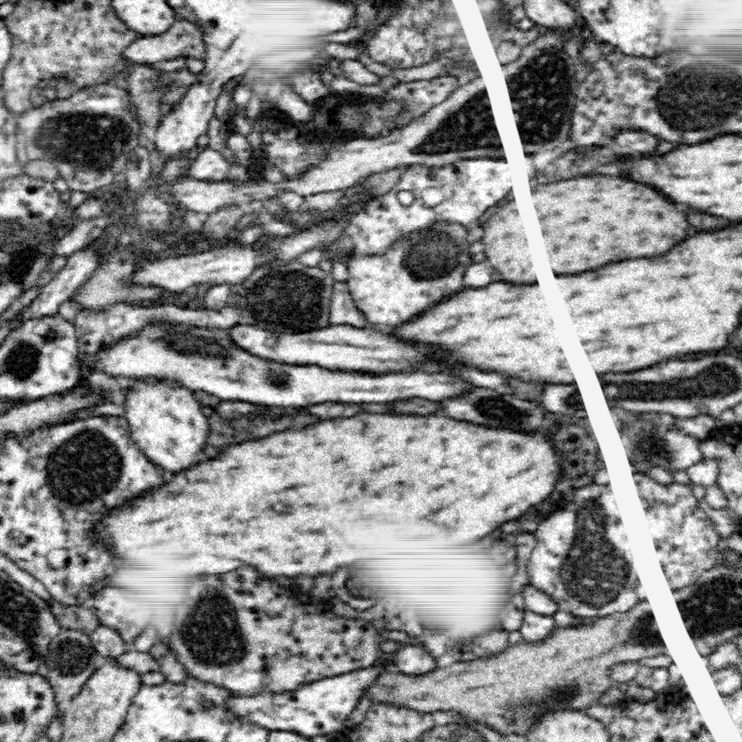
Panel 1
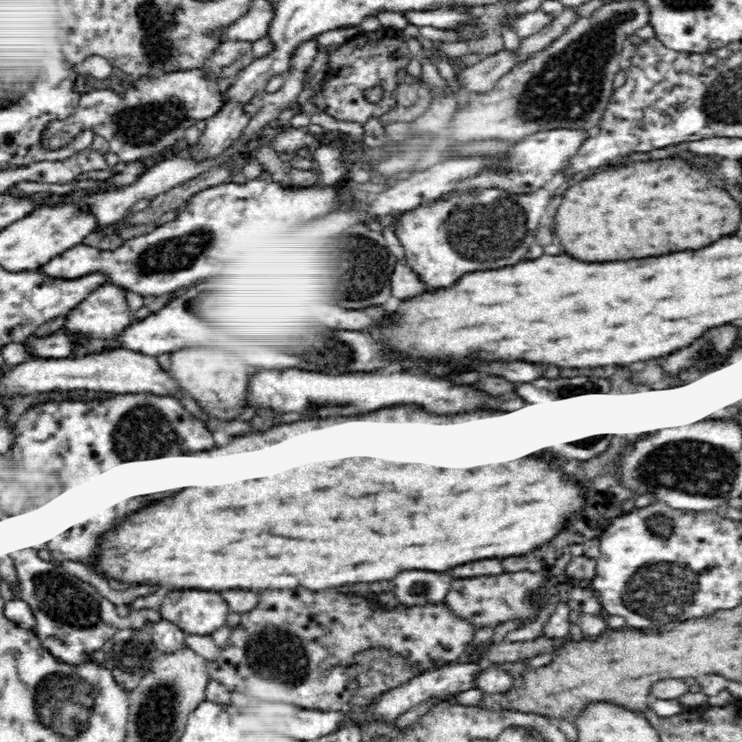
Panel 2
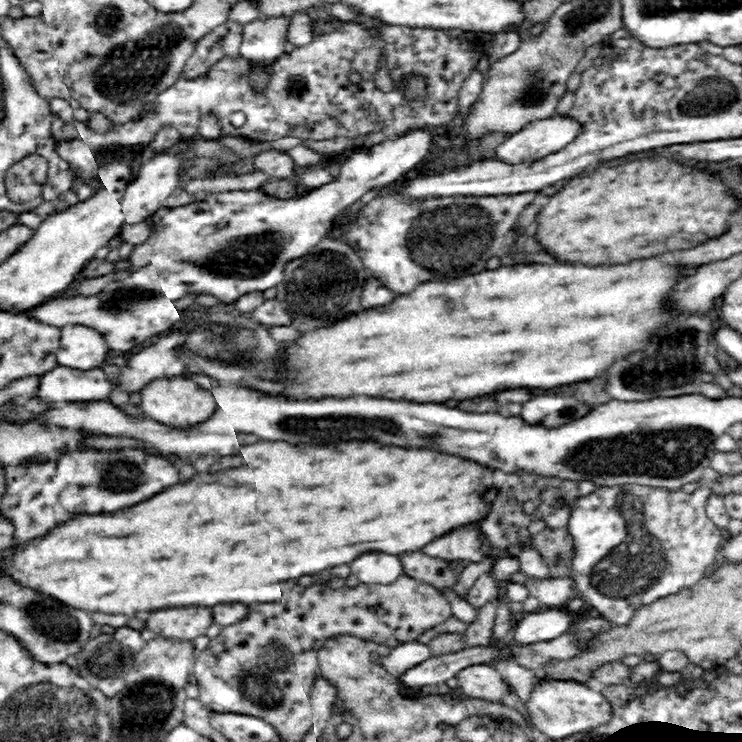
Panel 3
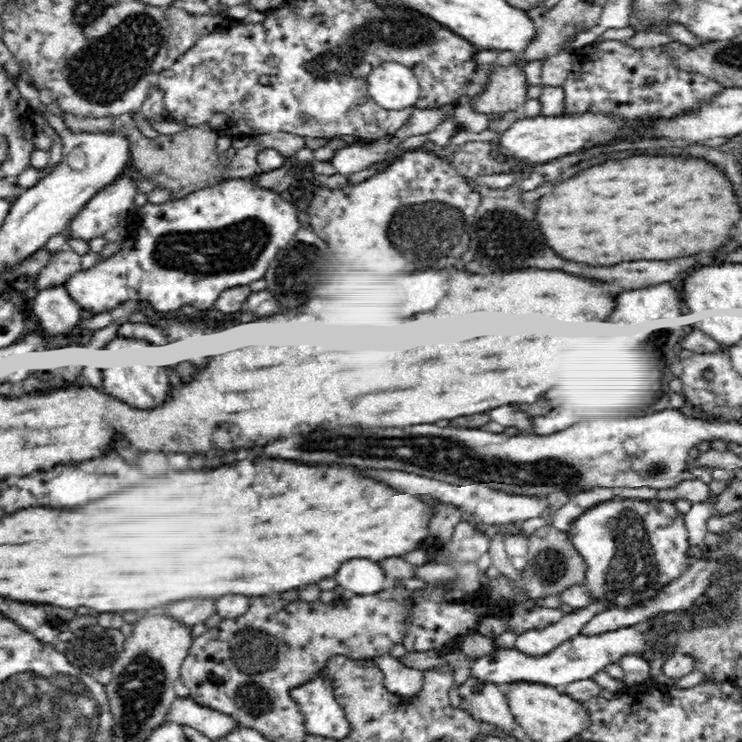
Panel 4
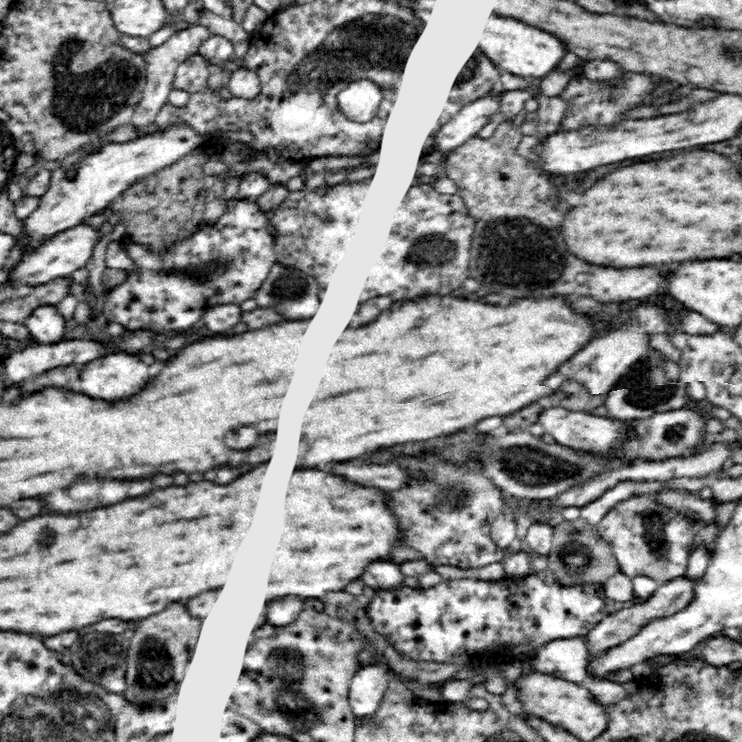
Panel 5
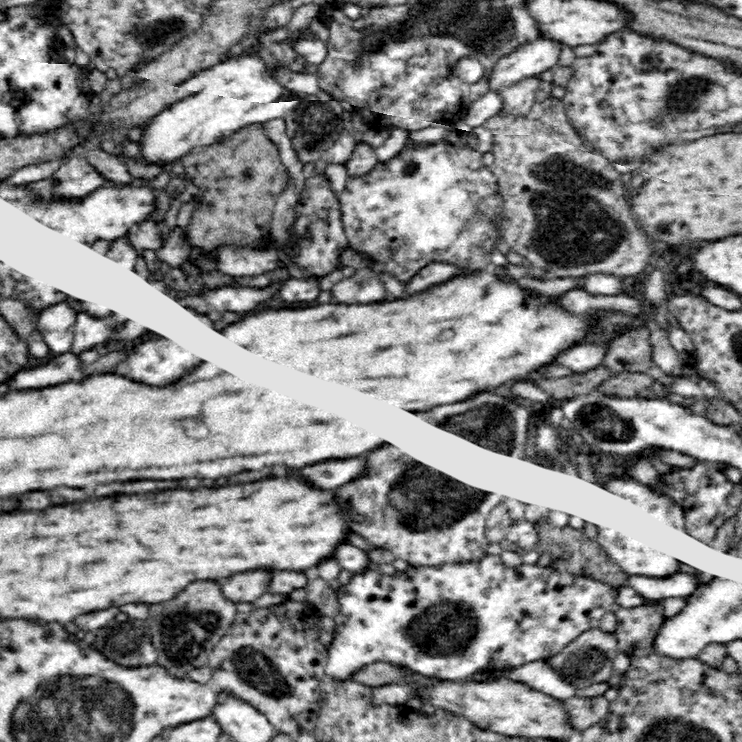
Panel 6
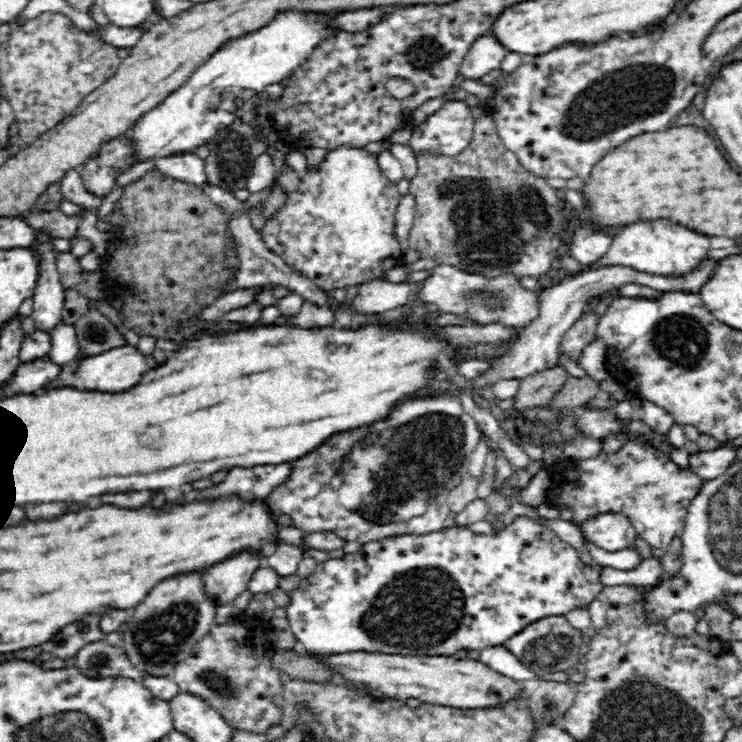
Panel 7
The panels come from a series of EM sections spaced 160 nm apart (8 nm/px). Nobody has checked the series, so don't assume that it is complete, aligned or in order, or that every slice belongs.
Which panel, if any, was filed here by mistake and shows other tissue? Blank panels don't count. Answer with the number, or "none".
none

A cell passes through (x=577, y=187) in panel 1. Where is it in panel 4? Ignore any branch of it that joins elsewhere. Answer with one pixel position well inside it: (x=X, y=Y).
(x=640, y=208)

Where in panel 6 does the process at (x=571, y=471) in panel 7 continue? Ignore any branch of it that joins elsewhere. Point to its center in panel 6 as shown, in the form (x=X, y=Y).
(x=709, y=499)

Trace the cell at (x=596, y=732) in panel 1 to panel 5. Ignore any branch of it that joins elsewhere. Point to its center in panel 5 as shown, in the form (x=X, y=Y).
(x=572, y=706)

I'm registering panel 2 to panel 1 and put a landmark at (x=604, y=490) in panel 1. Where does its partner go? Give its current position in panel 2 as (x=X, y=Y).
(x=665, y=500)

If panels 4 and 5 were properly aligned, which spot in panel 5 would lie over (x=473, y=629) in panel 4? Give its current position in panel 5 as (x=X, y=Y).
(x=507, y=629)

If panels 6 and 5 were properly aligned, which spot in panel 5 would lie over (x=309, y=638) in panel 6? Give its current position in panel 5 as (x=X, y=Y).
(x=332, y=659)

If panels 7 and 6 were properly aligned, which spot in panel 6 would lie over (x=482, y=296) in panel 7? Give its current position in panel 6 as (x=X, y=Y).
(x=553, y=288)

